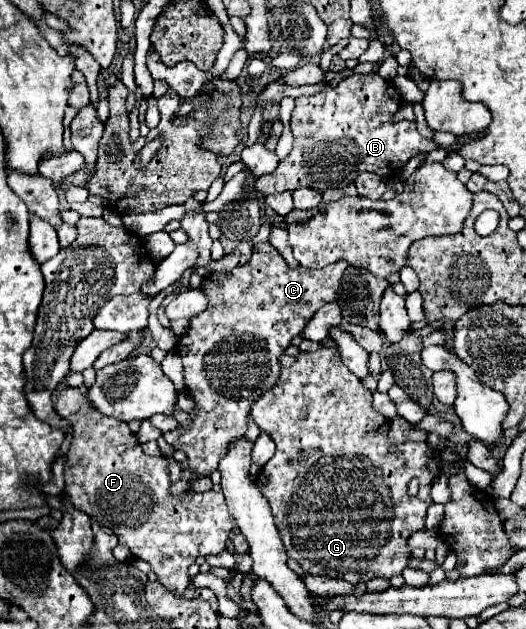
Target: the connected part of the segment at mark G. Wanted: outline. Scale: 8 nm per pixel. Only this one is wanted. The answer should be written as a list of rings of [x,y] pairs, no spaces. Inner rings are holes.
[[[323,346],[315,352],[299,352],[297,356],[283,354],[279,356],[279,366],[281,374],[277,384],[251,406],[251,416],[261,432],[269,434],[277,444],[277,452],[261,468],[257,484],[271,504],[287,554],[297,560],[307,574],[339,578],[353,584],[369,582],[371,578],[389,580],[391,576],[399,576],[411,556],[407,548],[409,536],[425,530],[425,514],[433,504],[431,484],[441,472],[439,448],[431,446],[429,454],[427,442],[409,442],[397,444],[397,452],[391,454],[391,440],[387,436],[389,420],[373,408],[373,396],[361,380],[351,372],[343,372],[345,366],[337,350]],[[413,478],[419,482],[415,498],[407,492]]]

